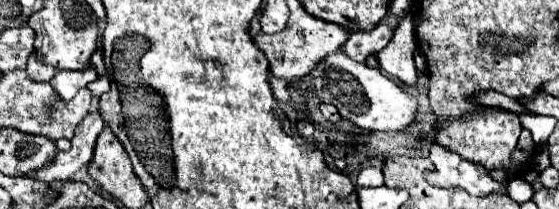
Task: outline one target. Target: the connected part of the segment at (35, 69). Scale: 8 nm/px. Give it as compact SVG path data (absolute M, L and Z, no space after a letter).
M32 53L28 59L28 73L30 73L30 79L34 79L34 81L50 81L54 77L56 69L52 65L38 61L36 55Z

